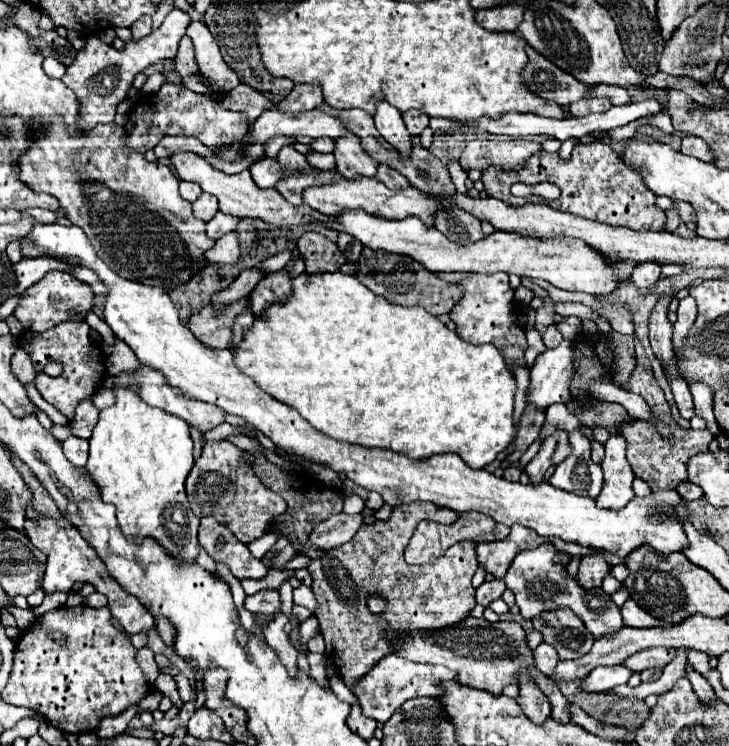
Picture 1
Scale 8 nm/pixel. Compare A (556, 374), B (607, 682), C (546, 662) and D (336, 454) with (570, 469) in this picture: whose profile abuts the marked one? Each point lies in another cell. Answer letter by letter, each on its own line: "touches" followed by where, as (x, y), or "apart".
A: apart
B: apart
C: apart
D: touches (570, 492)

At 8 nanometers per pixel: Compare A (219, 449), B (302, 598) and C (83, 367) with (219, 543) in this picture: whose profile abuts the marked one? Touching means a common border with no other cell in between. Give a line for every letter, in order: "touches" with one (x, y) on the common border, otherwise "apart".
A: touches (226, 527)
B: apart
C: apart

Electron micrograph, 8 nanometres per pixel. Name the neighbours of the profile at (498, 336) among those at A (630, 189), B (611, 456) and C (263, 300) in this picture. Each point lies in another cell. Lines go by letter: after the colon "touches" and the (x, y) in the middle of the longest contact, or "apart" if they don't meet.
A: apart
B: apart
C: apart

